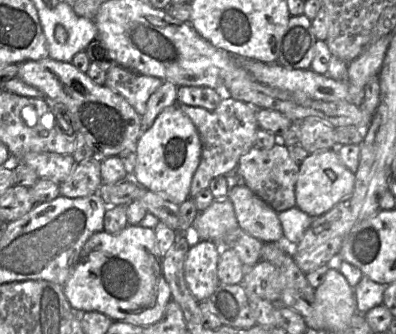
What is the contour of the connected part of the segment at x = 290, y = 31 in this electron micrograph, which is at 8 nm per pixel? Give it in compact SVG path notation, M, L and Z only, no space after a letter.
M290 16L278 45L277 63L292 70L309 69L316 41L311 20L307 16Z

